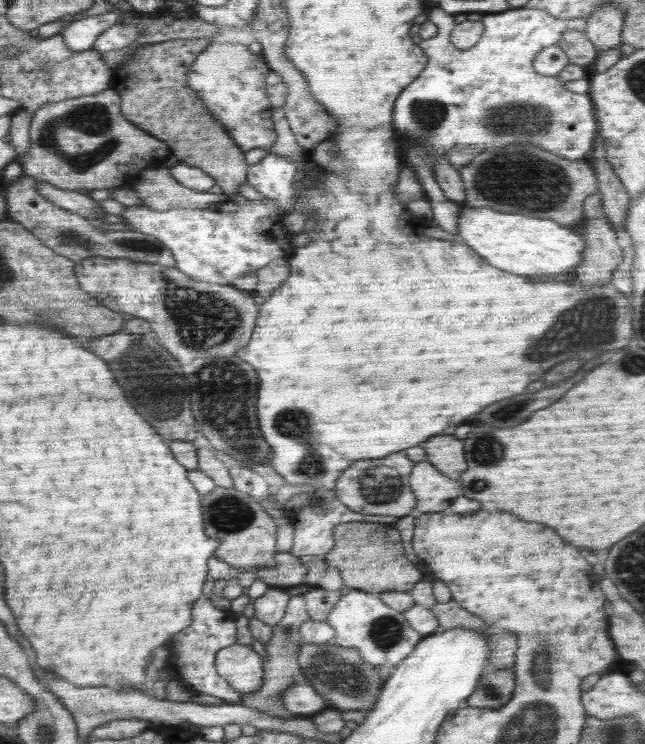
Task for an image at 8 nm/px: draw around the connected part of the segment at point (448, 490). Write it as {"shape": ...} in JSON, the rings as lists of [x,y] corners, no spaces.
{"shape":[[[428,461],[415,463],[409,484],[416,496],[415,514],[441,513],[463,494],[460,479],[450,480]]]}

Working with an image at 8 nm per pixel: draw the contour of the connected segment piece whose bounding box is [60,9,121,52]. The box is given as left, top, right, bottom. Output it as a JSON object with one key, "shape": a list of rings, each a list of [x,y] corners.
{"shape":[[[113,10],[104,15],[86,16],[76,22],[72,21],[62,29],[62,38],[68,50],[83,52],[92,49],[102,32],[108,30],[112,24],[116,24],[120,10]]]}

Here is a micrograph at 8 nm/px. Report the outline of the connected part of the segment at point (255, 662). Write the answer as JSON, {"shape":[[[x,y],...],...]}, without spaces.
{"shape":[[[234,643],[217,652],[217,673],[234,691],[255,692],[262,685],[263,662],[250,645]]]}

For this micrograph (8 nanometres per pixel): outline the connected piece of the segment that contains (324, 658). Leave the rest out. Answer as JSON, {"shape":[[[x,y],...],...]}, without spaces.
{"shape":[[[301,641],[298,664],[301,670],[300,678],[326,699],[327,708],[368,713],[383,688],[384,678],[381,677],[381,672],[376,667],[372,667],[372,664],[366,663],[355,648],[341,647],[335,643],[316,646]]]}

